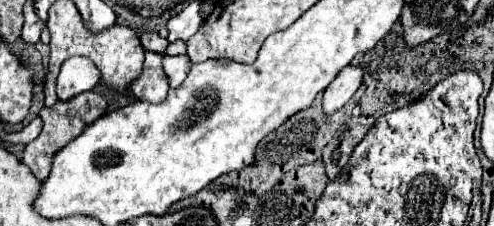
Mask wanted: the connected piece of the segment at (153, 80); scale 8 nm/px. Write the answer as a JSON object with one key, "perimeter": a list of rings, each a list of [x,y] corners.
{"perimeter":[[[146,52],[142,74],[130,84],[132,94],[138,100],[160,102],[166,100],[168,94],[168,76],[162,70],[162,56],[154,52]]]}

